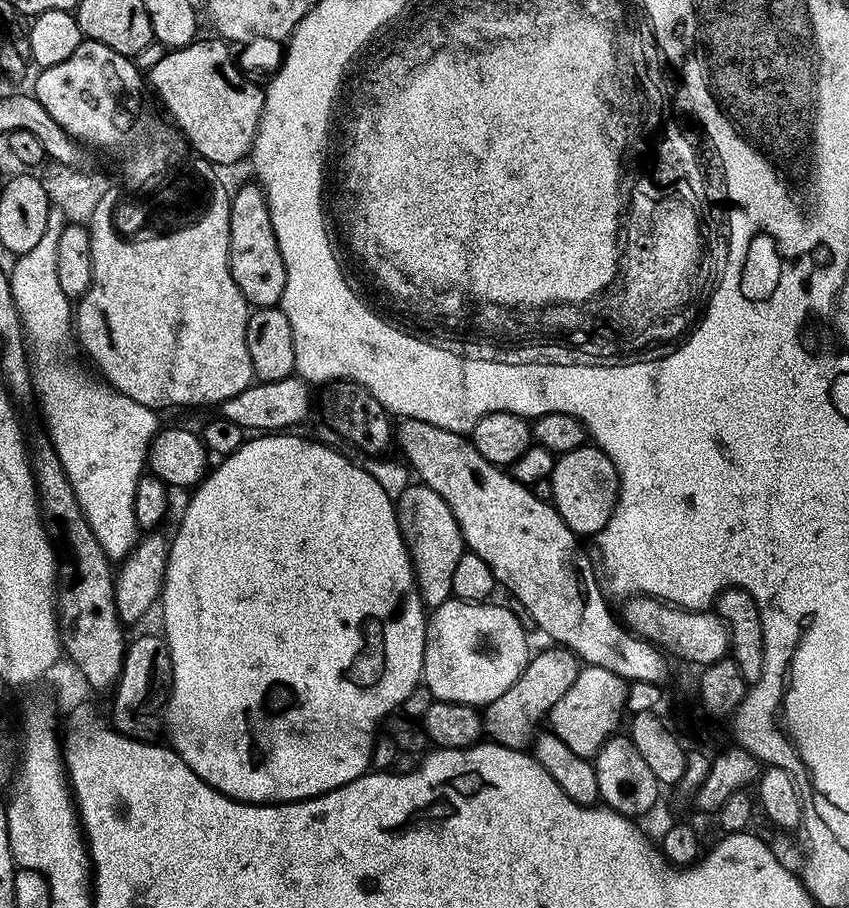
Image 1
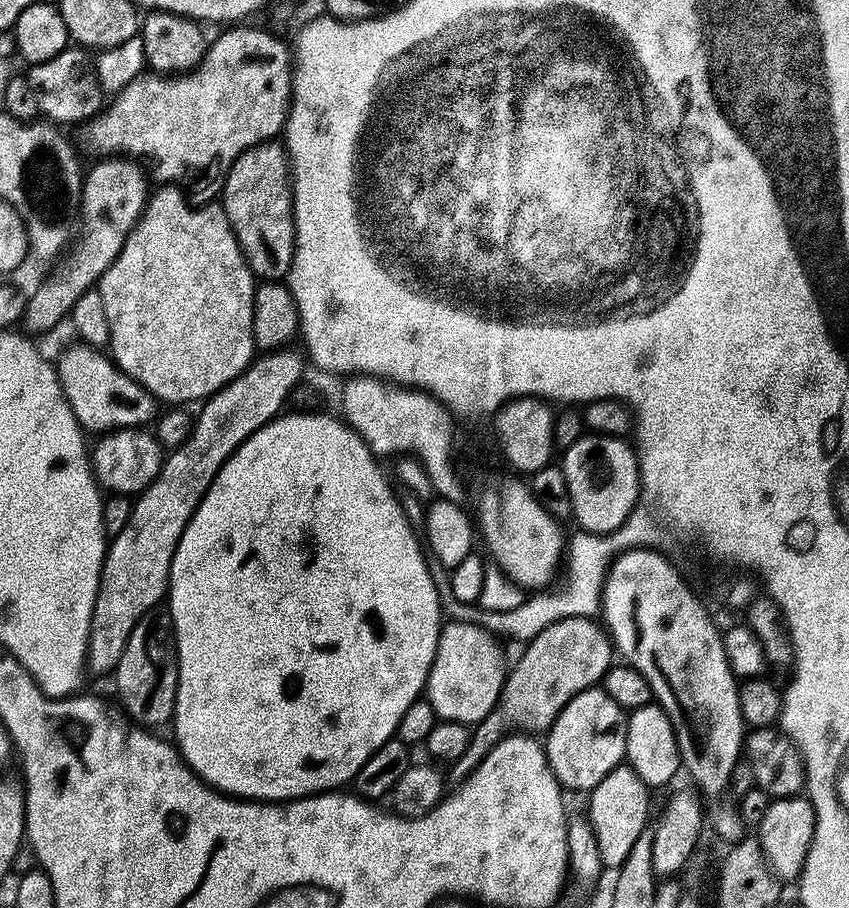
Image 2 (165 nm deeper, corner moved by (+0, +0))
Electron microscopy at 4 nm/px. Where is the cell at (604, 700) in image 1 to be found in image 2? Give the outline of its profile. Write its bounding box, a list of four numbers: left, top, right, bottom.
[546,687,627,794]

